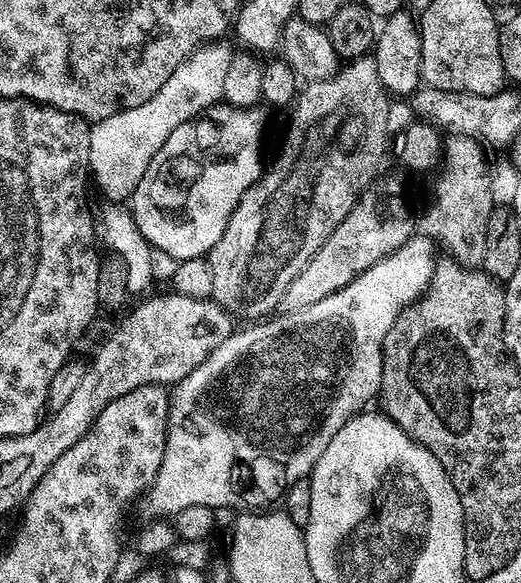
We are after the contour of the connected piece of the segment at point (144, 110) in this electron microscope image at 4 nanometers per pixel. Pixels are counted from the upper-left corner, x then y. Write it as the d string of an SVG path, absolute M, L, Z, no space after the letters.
M225 43L200 47L170 74L158 93L138 108L121 110L90 129L89 171L101 192L114 204L131 199L150 160L176 128L223 101L226 74L232 71L232 52Z

